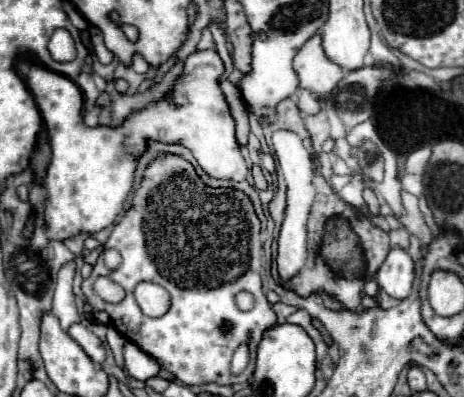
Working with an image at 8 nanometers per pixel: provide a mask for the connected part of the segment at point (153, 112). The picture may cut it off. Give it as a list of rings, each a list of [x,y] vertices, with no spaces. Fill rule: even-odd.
[[[203,50],[203,52],[195,52],[195,54],[191,54],[191,56],[187,58],[187,64],[185,64],[185,72],[183,72],[183,76],[181,76],[181,78],[177,80],[177,84],[175,84],[173,94],[171,94],[169,98],[165,98],[163,102],[157,102],[157,104],[149,106],[147,110],[141,110],[141,112],[133,114],[133,116],[131,116],[129,120],[125,120],[119,128],[105,128],[105,126],[99,126],[99,128],[87,128],[87,126],[83,124],[83,116],[81,116],[81,105],[83,105],[82,92],[77,86],[75,86],[73,80],[67,78],[67,76],[61,76],[59,72],[53,72],[53,70],[41,66],[41,64],[31,62],[31,60],[23,60],[23,57],[18,59],[16,68],[17,70],[19,68],[19,74],[25,78],[25,82],[27,82],[29,90],[31,90],[31,94],[35,96],[35,102],[37,102],[41,114],[43,114],[43,120],[45,120],[45,126],[47,126],[47,132],[49,132],[49,144],[51,144],[51,150],[53,150],[51,164],[49,164],[49,168],[47,168],[47,176],[45,176],[45,190],[47,190],[47,194],[49,194],[49,200],[47,200],[47,206],[45,206],[45,222],[47,222],[47,236],[49,236],[49,240],[65,240],[65,238],[75,236],[75,234],[79,234],[79,232],[91,232],[91,234],[93,234],[93,232],[99,232],[99,230],[103,230],[103,228],[107,228],[107,226],[111,226],[111,224],[115,222],[117,214],[123,210],[123,202],[125,202],[125,198],[127,198],[127,194],[129,194],[129,190],[131,190],[131,184],[133,184],[135,158],[145,150],[145,142],[147,142],[149,138],[153,138],[153,140],[161,140],[161,142],[181,142],[181,144],[185,144],[185,146],[193,152],[193,156],[197,158],[197,162],[203,166],[203,170],[209,172],[209,174],[215,176],[215,178],[243,180],[243,178],[249,174],[247,162],[245,162],[245,158],[243,158],[243,154],[241,154],[241,146],[239,146],[239,142],[237,142],[237,138],[235,138],[235,118],[233,118],[231,108],[229,108],[229,102],[227,102],[227,98],[225,98],[225,94],[223,94],[223,90],[221,90],[221,86],[219,86],[219,78],[221,78],[221,74],[225,72],[225,66],[223,66],[223,60],[219,58],[219,54],[217,54],[215,50]],[[79,158],[111,158],[111,176],[93,176],[93,180],[85,180],[85,182],[89,182],[89,184],[83,184],[83,180],[79,180],[79,176],[81,176],[81,168],[83,168]],[[83,186],[97,188],[99,192],[83,192]]]

